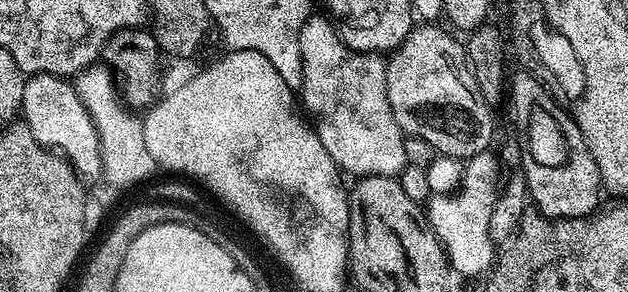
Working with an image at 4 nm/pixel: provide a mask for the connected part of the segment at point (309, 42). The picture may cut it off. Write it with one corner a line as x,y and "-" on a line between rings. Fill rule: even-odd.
311,16
298,34
298,47
302,52
300,94
310,105
309,117
314,130
324,148
328,148
328,156
332,156
339,170
347,175
354,174
358,178
401,175
401,170
408,166
406,138
388,104
387,59
378,52
350,47
338,35
335,23
326,18

